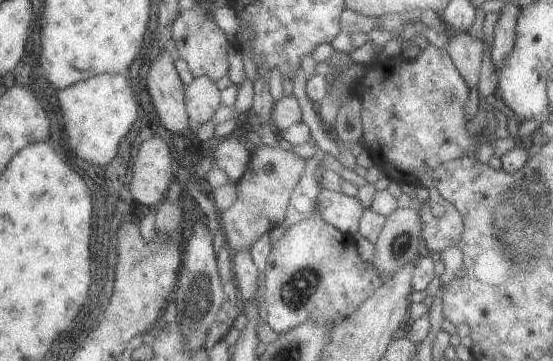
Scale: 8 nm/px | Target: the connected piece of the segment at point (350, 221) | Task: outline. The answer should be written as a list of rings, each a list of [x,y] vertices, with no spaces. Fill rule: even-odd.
[[[320,188],[315,209],[318,209],[324,223],[332,225],[341,233],[353,236],[357,233],[357,227],[364,207],[356,201],[356,197],[342,195]]]

